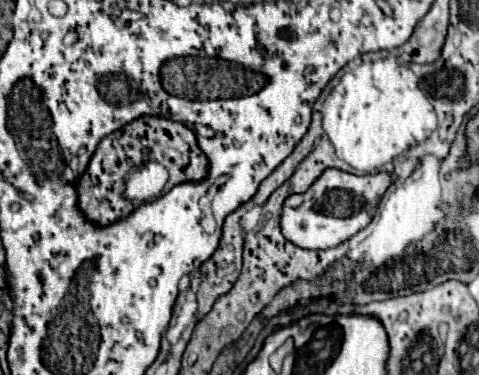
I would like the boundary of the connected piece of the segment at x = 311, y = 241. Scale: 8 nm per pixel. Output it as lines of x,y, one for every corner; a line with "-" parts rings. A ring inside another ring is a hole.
329,168
321,174
321,178
305,192
295,194
285,200
281,228
287,240
301,248
331,248
345,240
349,240
355,232
363,230
371,216
377,210
387,188
393,184
393,174
379,172
367,176
355,176
349,172
341,172

